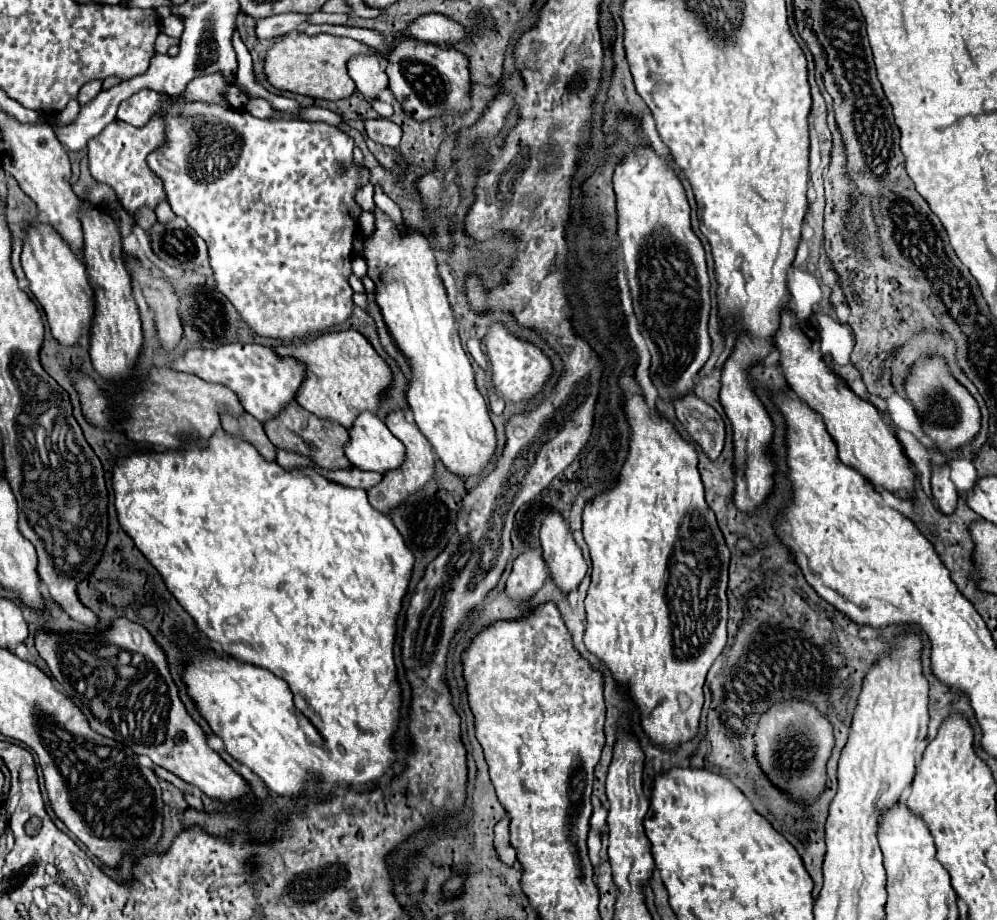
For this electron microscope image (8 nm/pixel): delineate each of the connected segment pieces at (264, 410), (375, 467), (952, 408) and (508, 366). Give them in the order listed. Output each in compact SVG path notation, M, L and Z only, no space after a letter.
M227 344L215 350L189 350L177 356L169 366L185 374L195 374L205 382L225 384L237 394L243 408L259 422L271 420L287 406L287 402L295 400L295 394L305 378L303 364L295 362L293 358L279 358L271 348L259 344Z
M363 412L349 430L345 456L357 468L383 474L403 464L405 448L375 412Z
M927 358L917 362L911 368L911 376L905 384L907 396L915 406L915 412L921 420L925 434L933 440L935 448L941 452L955 450L967 442L971 442L981 426L981 412L973 396L949 374L945 360Z
M501 324L491 326L491 330L485 338L485 344L487 344L487 350L489 350L489 360L491 360L493 388L499 396L515 400L515 402L525 402L525 400L533 398L535 394L539 394L543 390L553 368L551 368L549 358L539 348L507 334L505 326L501 326Z

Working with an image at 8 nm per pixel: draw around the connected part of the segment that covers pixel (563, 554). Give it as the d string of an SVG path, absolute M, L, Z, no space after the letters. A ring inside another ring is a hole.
M551 510L543 520L541 548L555 584L563 592L575 590L587 572L587 564L569 530L569 522L557 510Z

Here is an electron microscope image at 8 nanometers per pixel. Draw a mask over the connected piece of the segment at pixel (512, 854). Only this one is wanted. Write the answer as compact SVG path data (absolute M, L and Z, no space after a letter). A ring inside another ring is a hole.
M507 816L495 826L495 850L497 850L499 858L509 866L517 860L517 852L509 844L509 818Z

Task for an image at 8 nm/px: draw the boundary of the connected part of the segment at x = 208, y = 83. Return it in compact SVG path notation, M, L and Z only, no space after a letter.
M209 74L201 76L197 80L191 80L187 84L187 90L179 96L183 100L203 100L203 102L217 102L223 106L229 106L225 98L221 96L221 90L227 88L229 84L221 78L221 74Z

